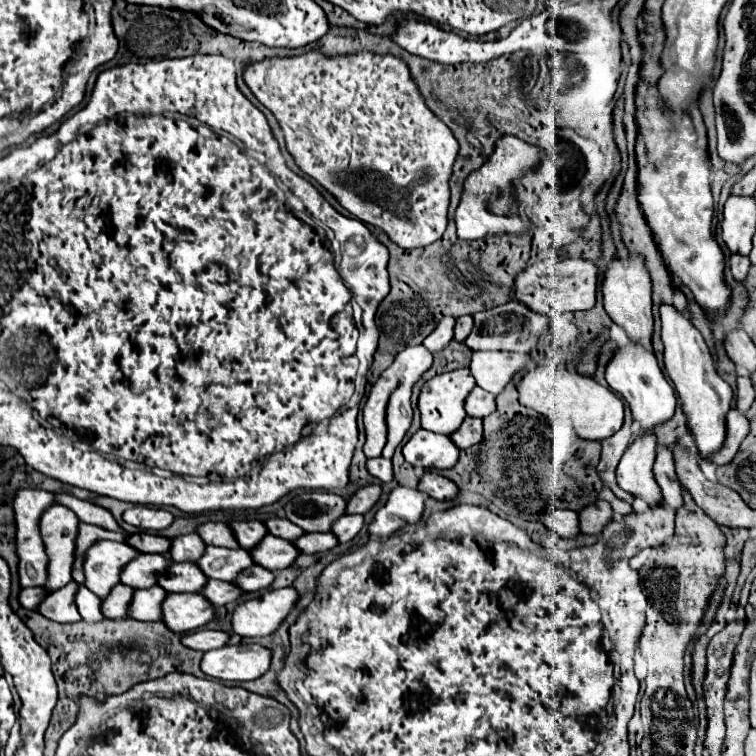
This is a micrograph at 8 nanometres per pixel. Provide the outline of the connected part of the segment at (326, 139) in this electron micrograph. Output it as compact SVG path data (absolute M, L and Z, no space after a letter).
M310 51L304 55L294 55L294 57L270 57L270 59L262 59L256 63L246 65L244 73L244 83L250 87L250 91L256 95L256 99L270 109L270 113L276 117L284 139L286 139L286 149L288 153L294 157L296 165L310 175L312 179L316 179L328 193L334 195L334 199L348 211L352 213L356 219L360 219L366 225L378 227L380 231L384 231L388 235L390 241L394 241L398 247L402 249L414 249L414 247L426 247L434 241L440 239L440 235L446 231L446 211L448 211L448 199L450 199L450 175L452 175L452 165L456 161L456 155L460 151L460 145L454 137L454 133L450 131L450 127L436 117L430 107L426 105L424 97L420 95L420 89L408 69L408 63L400 57L394 55L378 55L378 53L370 53L370 51L360 51L360 53L352 53L352 55L336 55L336 57L328 57L322 55L320 51Z

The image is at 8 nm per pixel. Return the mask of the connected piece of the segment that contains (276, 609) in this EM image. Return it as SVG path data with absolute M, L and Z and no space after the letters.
M292 587L274 589L240 603L232 613L232 631L240 637L264 637L278 629L290 613L298 593Z

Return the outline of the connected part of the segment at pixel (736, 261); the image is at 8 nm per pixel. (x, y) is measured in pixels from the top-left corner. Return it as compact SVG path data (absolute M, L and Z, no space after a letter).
M732 255L730 257L730 271L732 271L736 281L740 281L740 283L744 281L744 277L748 273L748 267L750 267L750 261L746 257L742 257L742 255Z

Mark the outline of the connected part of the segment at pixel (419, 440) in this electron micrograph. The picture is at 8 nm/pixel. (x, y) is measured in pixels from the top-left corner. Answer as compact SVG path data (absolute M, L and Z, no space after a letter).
M420 429L410 437L402 453L404 459L414 467L442 471L456 465L460 451L456 445L452 445L450 437Z

